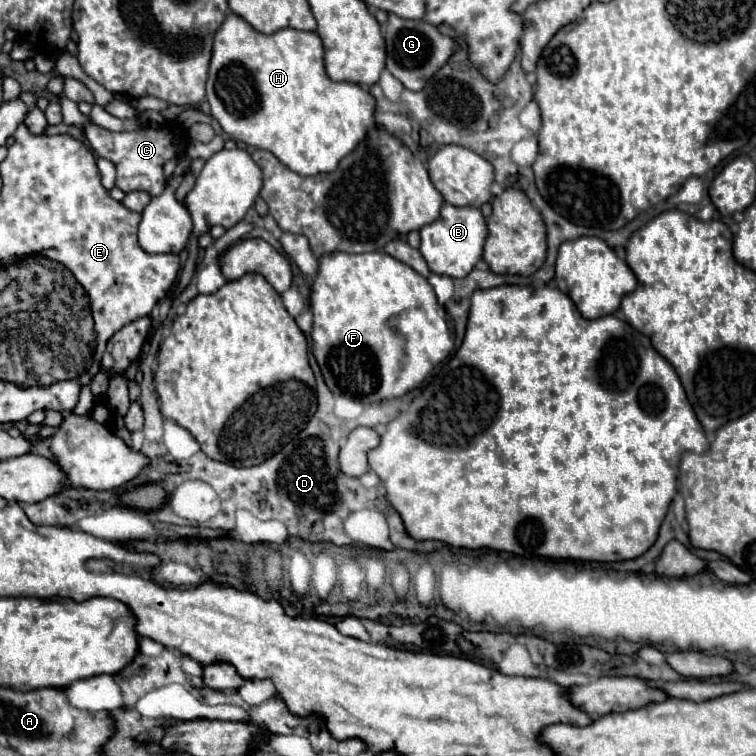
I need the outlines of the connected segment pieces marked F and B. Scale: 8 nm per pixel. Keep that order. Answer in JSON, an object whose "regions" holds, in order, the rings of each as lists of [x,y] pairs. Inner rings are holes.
{"regions":[[[[382,251],[362,255],[322,255],[320,269],[312,285],[310,307],[314,315],[314,357],[322,369],[328,389],[336,395],[358,399],[364,405],[380,403],[384,399],[398,399],[420,387],[428,373],[454,349],[452,321],[448,319],[444,307],[436,303],[432,285],[422,275],[416,275],[412,267]]],[[[444,203],[440,211],[440,219],[422,227],[420,237],[422,237],[420,253],[426,259],[432,273],[448,275],[448,277],[464,277],[482,259],[482,247],[488,237],[488,227],[480,209],[456,207],[456,205]]]]}

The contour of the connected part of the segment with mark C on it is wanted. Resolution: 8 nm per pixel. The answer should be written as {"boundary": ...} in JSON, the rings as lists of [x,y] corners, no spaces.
{"boundary":[[[86,125],[84,135],[92,147],[92,151],[114,163],[116,167],[116,187],[122,189],[124,193],[130,191],[146,191],[150,197],[156,197],[164,191],[166,181],[162,173],[162,165],[174,157],[186,147],[186,139],[182,137],[180,127],[140,127],[134,131],[104,131],[102,127],[96,125]]]}

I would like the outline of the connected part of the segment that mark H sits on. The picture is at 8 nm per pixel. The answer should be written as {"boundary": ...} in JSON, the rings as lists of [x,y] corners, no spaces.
{"boundary":[[[234,13],[224,19],[214,37],[206,99],[212,107],[212,117],[230,139],[272,151],[298,175],[334,171],[340,159],[344,159],[348,151],[354,151],[356,143],[368,135],[368,127],[376,127],[376,99],[356,83],[336,83],[328,79],[324,71],[324,45],[314,31],[280,29],[272,35],[262,35]]]}

